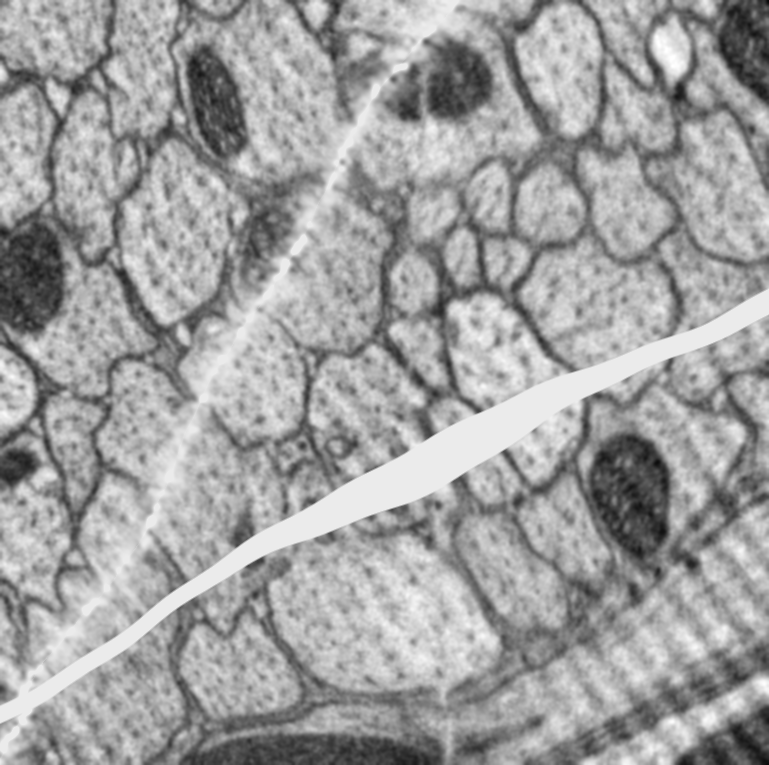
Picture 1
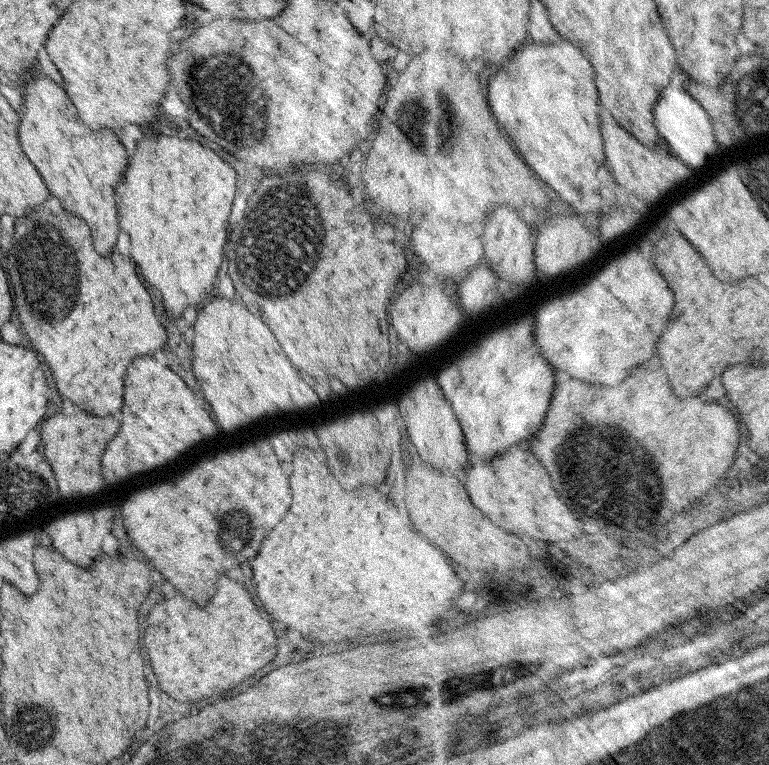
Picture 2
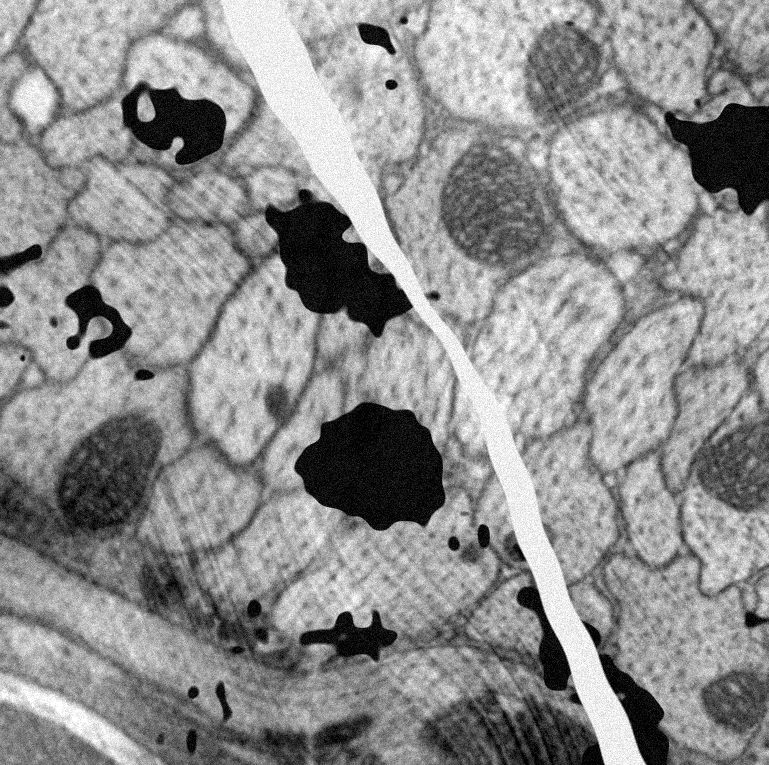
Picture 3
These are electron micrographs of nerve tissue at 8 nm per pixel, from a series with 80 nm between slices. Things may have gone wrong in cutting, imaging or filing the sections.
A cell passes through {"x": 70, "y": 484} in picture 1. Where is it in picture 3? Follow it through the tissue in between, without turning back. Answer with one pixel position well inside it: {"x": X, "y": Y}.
{"x": 707, "y": 401}

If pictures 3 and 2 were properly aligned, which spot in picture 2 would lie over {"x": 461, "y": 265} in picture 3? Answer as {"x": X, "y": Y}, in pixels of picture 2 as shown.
{"x": 300, "y": 304}

